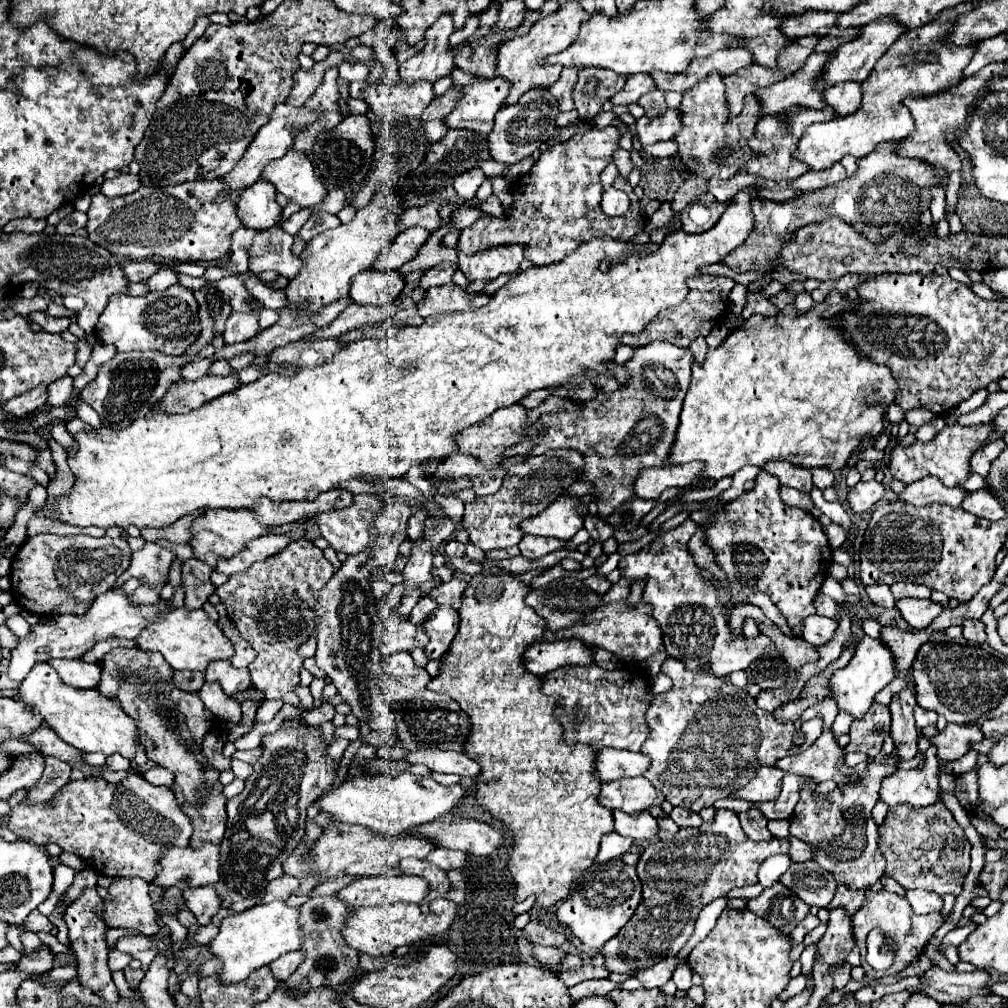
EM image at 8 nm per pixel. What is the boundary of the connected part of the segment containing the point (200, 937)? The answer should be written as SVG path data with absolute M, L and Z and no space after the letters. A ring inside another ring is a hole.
M209 924L209 926L201 926L201 928L197 930L197 934L195 934L191 940L187 940L187 944L185 944L185 946L193 944L193 942L207 944L209 940L213 940L213 938L217 936L217 932L219 932L219 926L213 926L213 924Z

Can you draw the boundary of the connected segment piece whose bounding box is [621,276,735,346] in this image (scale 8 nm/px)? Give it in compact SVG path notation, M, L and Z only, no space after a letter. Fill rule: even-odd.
M699 276L699 278L689 278L687 286L689 286L689 294L679 306L663 310L657 316L657 320L649 328L645 328L645 332L641 332L637 336L623 336L621 342L631 344L631 346L645 346L655 340L665 340L665 342L673 342L679 346L687 346L695 338L707 336L711 332L711 328L719 322L719 318L725 314L727 296L729 296L731 288L735 286L735 282L731 278L723 278L723 276Z

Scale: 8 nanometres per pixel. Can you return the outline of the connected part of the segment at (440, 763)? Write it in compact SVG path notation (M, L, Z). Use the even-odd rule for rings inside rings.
M417 750L409 752L407 760L411 764L425 764L433 772L443 774L459 774L475 778L481 772L481 766L465 756L465 752L445 752L445 750Z

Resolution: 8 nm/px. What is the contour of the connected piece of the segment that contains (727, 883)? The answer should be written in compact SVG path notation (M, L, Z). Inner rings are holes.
M717 810L715 818L711 822L703 822L699 828L681 828L671 840L657 840L649 844L637 864L637 874L643 882L643 902L633 914L633 920L629 920L629 924L625 924L625 928L619 932L619 936L601 948L607 970L635 974L643 982L643 988L661 988L671 978L675 970L675 952L679 952L691 938L701 908L719 896L727 896L727 892L735 886L757 884L757 870L765 858L785 854L787 850L789 842L785 838L772 837L767 842L749 840L739 824L737 814L729 810Z

